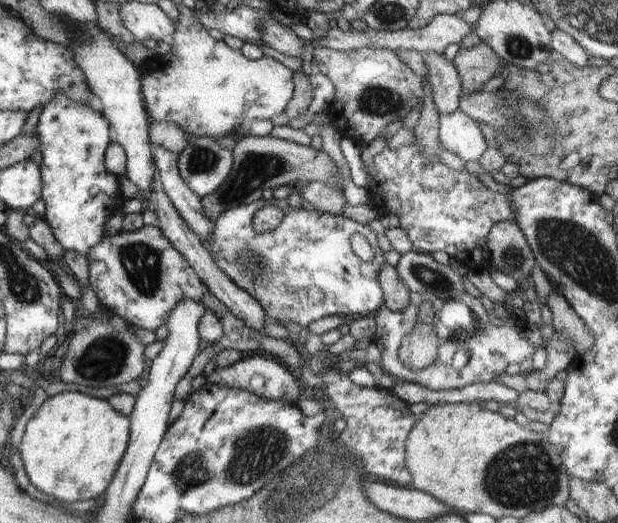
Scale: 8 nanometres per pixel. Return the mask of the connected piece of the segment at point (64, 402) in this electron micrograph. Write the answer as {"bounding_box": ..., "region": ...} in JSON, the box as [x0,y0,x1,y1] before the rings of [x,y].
{"bounding_box":[19,391,129,502],"region":[[[79,391],[49,397],[29,419],[19,447],[31,483],[65,502],[93,499],[108,489],[129,441],[129,417],[116,411],[106,399]]]}

